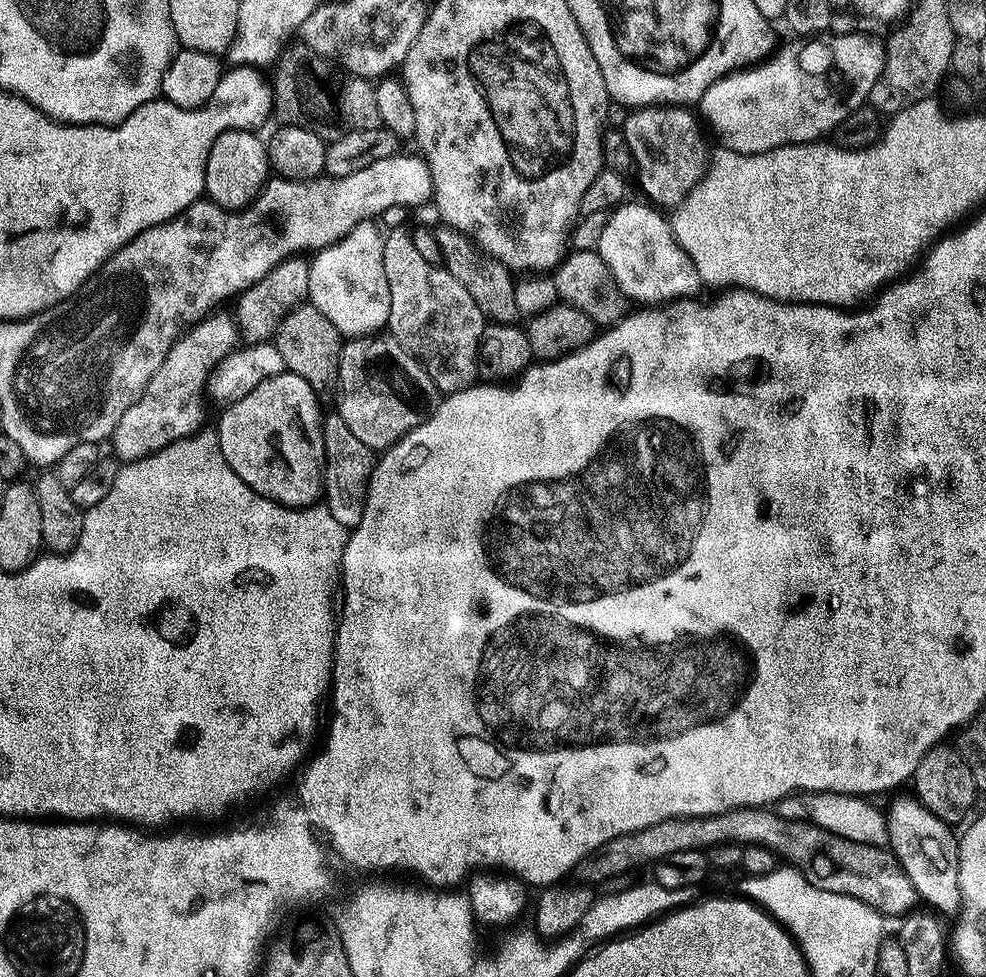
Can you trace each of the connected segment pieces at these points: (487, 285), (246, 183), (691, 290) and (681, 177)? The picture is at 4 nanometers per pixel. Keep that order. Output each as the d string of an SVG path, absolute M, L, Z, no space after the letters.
M441 223L435 229L438 238L438 246L442 250L444 259L443 267L470 293L470 298L478 302L478 310L493 324L516 324L521 319L517 303L514 302L514 290L516 280L513 273L502 262L498 262L492 256L488 256L466 234L454 230L449 224Z
M227 128L222 134L218 134L218 138L214 138L214 146L210 146L210 158L206 158L204 190L207 199L212 200L219 208L239 210L248 207L268 183L268 149L265 141L256 136L259 135L247 128Z
M625 202L611 213L598 247L601 258L610 266L610 274L624 295L629 301L637 300L637 305L659 306L695 297L702 285L694 262L674 238L669 217L651 203L643 203Z
M657 104L655 106L640 106L625 118L622 131L626 142L629 143L631 163L635 173L640 174L640 188L653 205L664 210L674 210L688 197L693 186L704 176L710 162L710 147L700 133L701 121L695 111L684 106Z

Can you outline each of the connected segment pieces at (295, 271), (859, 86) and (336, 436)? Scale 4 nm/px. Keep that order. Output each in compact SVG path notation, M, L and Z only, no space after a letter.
M300 256L286 259L272 268L265 278L256 280L254 286L241 292L235 301L234 319L241 339L245 343L269 341L285 314L303 303L309 292L309 261Z
M857 31L845 36L808 38L800 44L788 44L755 66L723 76L709 86L706 94L702 94L698 101L699 115L707 127L708 124L712 127L713 134L720 139L723 147L749 156L787 144L810 144L827 137L824 135L835 130L842 118L849 116L855 108L865 107L868 92L882 74L884 44L881 41Z
M338 414L323 417L324 429L324 491L323 503L334 514L337 522L342 522L346 529L353 529L362 522L362 514L366 506L368 483L374 467L374 452L350 431L350 426L342 422Z

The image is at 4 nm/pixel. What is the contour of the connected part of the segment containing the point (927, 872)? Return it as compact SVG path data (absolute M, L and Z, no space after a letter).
M911 795L908 796L894 801L889 808L886 808L887 847L900 863L900 869L906 874L906 878L910 878L917 897L923 903L925 900L929 904L925 904L929 909L935 910L937 913L959 913L958 850L960 845L957 833L943 820L930 814L930 810L926 810L926 806L922 806L919 800Z

